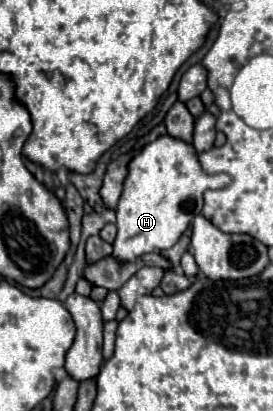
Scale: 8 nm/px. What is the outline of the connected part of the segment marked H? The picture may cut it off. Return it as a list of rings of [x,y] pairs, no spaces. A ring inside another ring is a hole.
[[[162,135],[144,147],[140,155],[130,161],[130,171],[124,181],[124,191],[116,207],[118,235],[112,243],[112,257],[118,261],[138,259],[144,253],[164,251],[172,247],[192,221],[192,213],[182,209],[184,203],[194,203],[194,211],[202,207],[202,193],[206,189],[222,189],[226,175],[206,175],[196,163],[196,151],[192,145]]]

